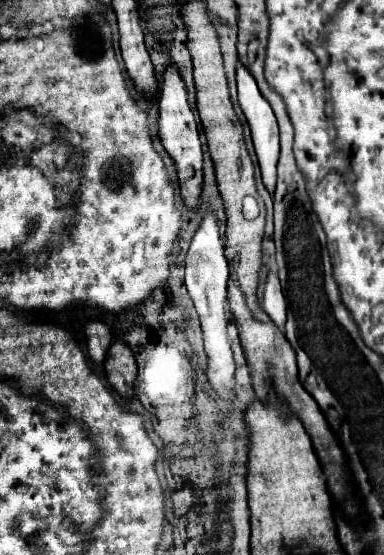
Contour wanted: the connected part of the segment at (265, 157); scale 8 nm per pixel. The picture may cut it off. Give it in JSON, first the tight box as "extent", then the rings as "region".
{"extent":[237,64,279,196],"region":[[[243,64],[237,66],[237,88],[239,88],[239,106],[245,114],[245,120],[247,120],[249,130],[251,130],[251,140],[253,140],[253,148],[255,148],[255,154],[259,160],[261,178],[263,178],[265,188],[273,196],[275,184],[277,184],[277,160],[279,160],[279,130],[277,130],[275,114],[273,114],[269,102],[261,96],[257,82],[253,80],[253,76],[249,74],[249,70]]]}

